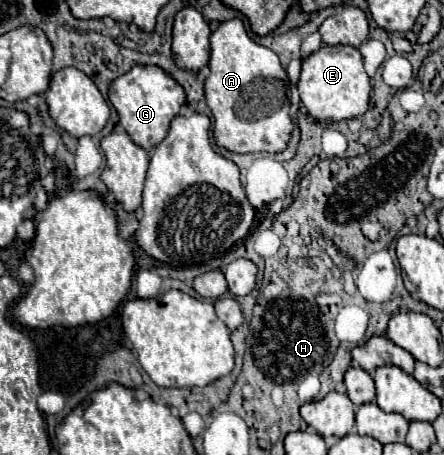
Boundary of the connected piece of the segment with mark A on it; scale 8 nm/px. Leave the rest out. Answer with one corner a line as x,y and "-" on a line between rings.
230,19
210,37
210,75
204,83
206,103
214,115
214,139
220,147
234,153
282,153
294,131
290,117
290,79
278,55
256,43
242,19

